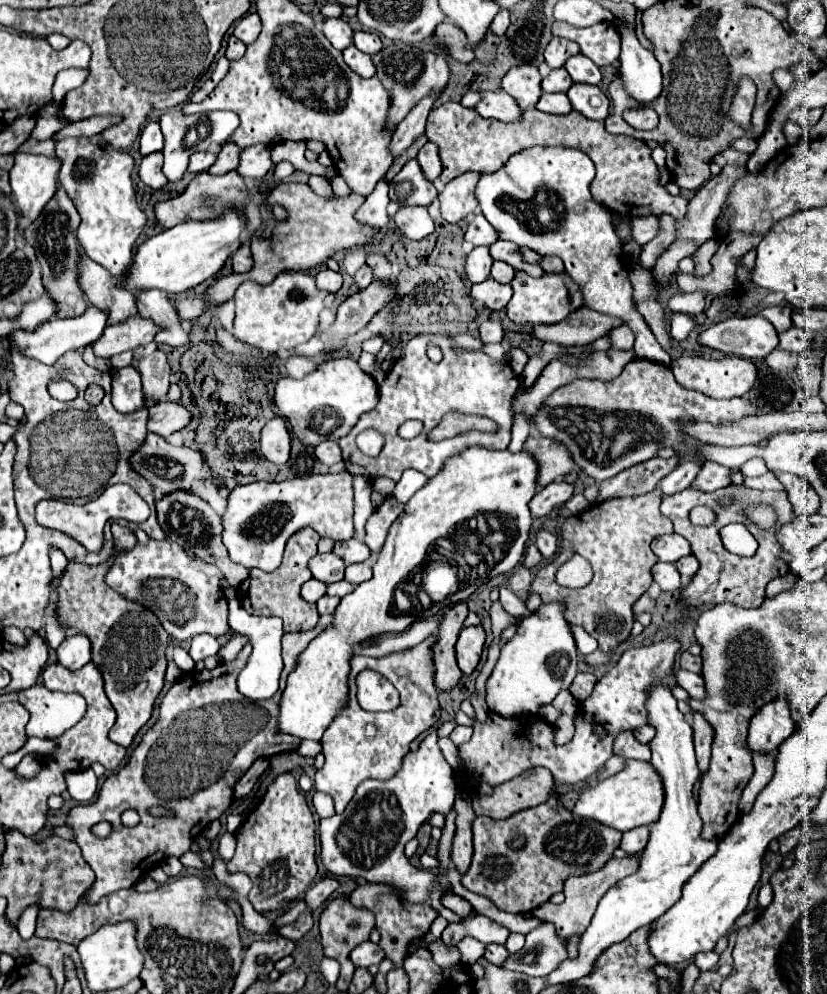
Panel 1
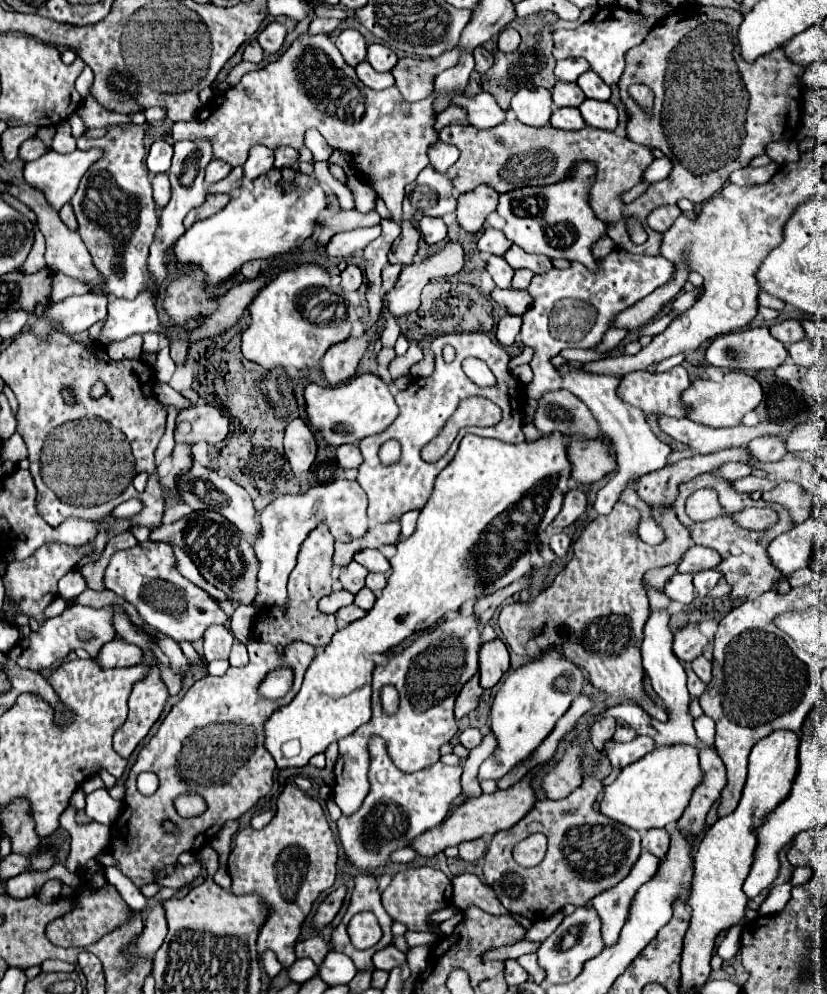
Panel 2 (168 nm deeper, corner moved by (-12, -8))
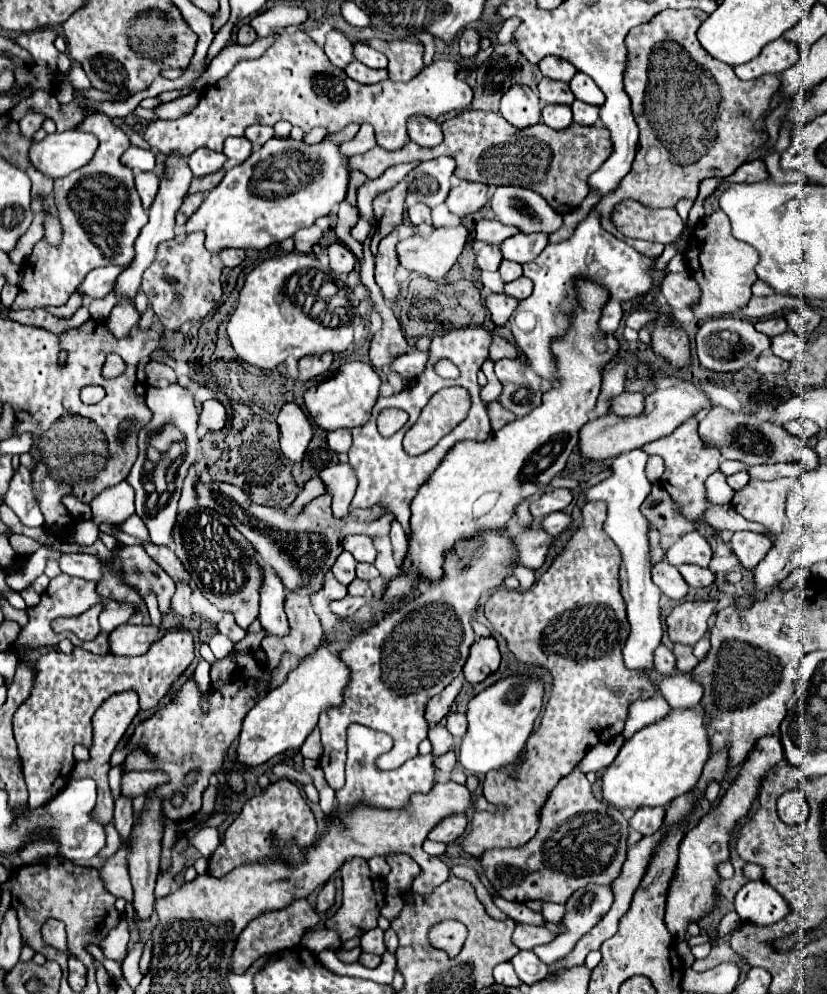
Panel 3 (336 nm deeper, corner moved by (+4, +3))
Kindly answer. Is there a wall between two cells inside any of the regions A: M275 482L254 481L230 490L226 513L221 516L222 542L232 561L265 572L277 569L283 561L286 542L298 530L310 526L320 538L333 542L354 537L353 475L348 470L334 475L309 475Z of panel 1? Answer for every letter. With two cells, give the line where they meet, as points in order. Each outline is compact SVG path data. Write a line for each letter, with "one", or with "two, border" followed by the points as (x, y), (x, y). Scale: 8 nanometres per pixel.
A: one

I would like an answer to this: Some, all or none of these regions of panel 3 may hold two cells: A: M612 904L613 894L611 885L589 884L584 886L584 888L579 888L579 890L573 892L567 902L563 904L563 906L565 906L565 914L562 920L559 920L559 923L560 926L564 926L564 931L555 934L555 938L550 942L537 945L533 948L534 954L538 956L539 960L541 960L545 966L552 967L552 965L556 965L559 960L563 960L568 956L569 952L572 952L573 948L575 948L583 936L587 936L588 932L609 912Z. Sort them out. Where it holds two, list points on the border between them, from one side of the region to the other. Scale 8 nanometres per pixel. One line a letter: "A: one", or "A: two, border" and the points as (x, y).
A: one

